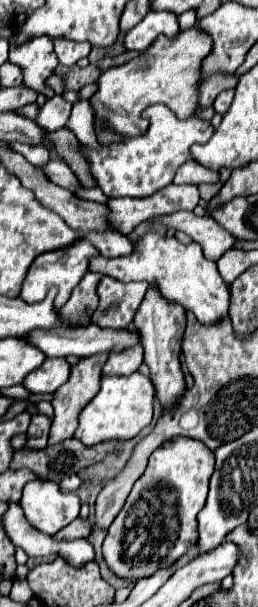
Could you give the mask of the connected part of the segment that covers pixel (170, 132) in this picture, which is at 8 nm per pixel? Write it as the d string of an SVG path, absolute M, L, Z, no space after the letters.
M157 104L149 106L143 112L143 118L149 120L149 128L141 136L123 138L123 142L99 148L89 148L81 144L81 152L89 162L91 176L107 198L117 198L117 196L147 198L157 190L169 186L173 182L177 168L187 160L191 160L189 148L193 144L205 144L213 134L211 122L201 120L197 116L179 120L175 118L175 114L171 114L167 106L157 106Z

